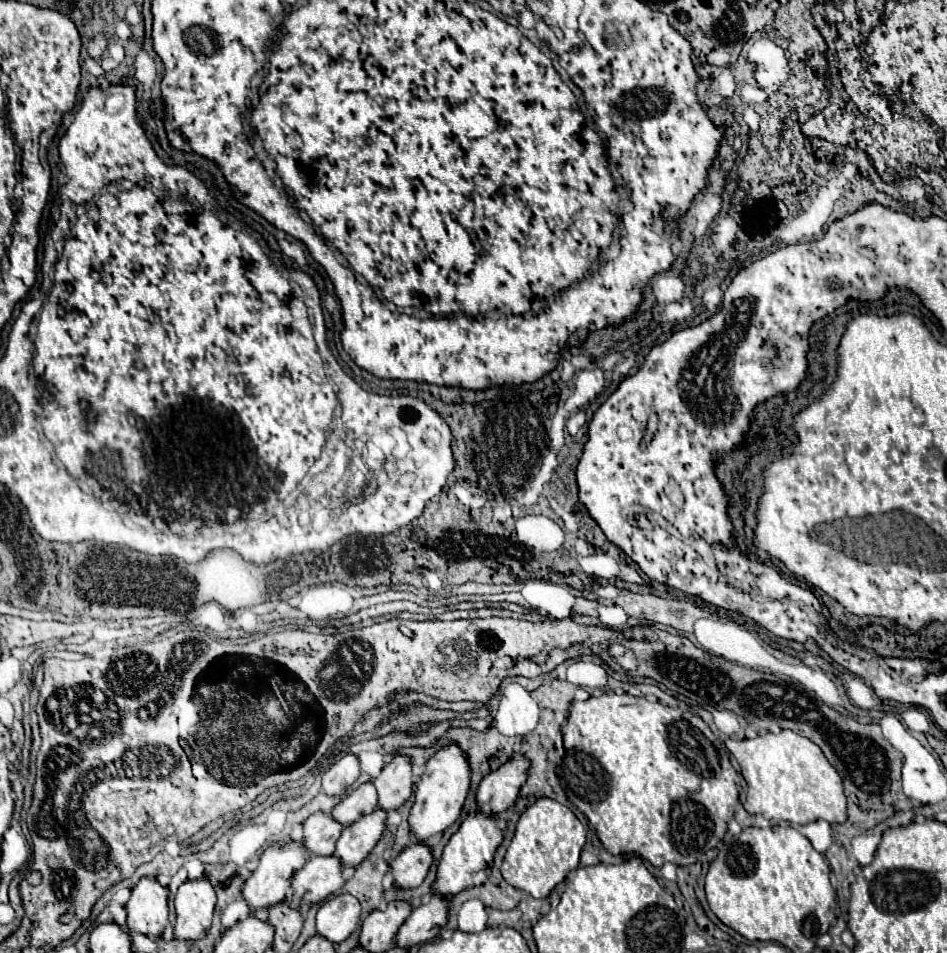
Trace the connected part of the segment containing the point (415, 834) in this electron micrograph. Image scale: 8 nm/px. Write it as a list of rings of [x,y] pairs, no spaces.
[[[456,745],[440,749],[428,763],[414,793],[414,805],[408,815],[410,837],[416,843],[428,843],[436,833],[444,833],[460,815],[460,809],[470,791],[470,767]]]

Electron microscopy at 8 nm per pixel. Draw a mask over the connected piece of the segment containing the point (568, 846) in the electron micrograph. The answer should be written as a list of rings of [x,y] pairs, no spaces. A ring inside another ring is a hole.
[[[540,797],[518,819],[516,833],[504,855],[502,877],[516,889],[526,891],[536,899],[546,899],[550,891],[564,881],[568,871],[578,867],[580,851],[586,843],[586,829],[578,817],[562,803]]]

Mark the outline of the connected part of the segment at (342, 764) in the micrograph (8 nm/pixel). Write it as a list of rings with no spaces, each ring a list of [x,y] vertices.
[[[348,753],[340,757],[340,761],[322,775],[322,791],[330,797],[342,797],[348,793],[348,789],[354,785],[358,777],[360,777],[358,759]]]

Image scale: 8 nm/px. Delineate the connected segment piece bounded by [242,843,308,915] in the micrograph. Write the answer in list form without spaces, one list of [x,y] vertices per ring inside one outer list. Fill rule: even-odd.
[[[288,843],[286,847],[270,847],[270,849],[266,849],[262,853],[262,857],[260,857],[258,869],[252,873],[252,877],[242,887],[242,897],[248,901],[250,913],[254,915],[260,909],[274,907],[274,905],[282,903],[284,899],[288,899],[290,881],[304,867],[306,861],[308,861],[308,855],[304,855],[304,847],[300,847],[300,843]]]

